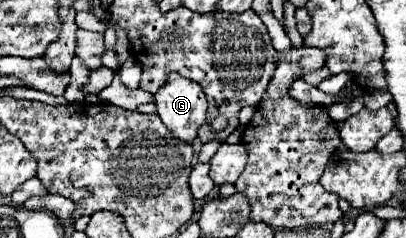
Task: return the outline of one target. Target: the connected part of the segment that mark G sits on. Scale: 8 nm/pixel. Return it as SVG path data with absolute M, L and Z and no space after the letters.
M168 75L164 87L160 87L160 91L154 93L154 105L156 105L156 113L160 115L160 119L164 121L164 125L182 141L192 143L198 135L198 129L209 122L215 133L223 130L227 126L227 120L218 116L212 121L206 118L206 95L200 89L198 83L182 77L182 75Z

